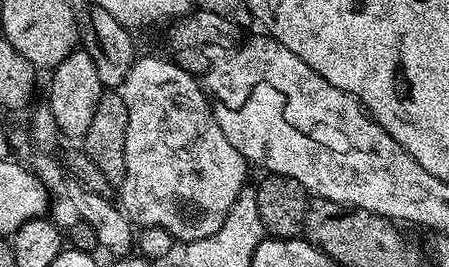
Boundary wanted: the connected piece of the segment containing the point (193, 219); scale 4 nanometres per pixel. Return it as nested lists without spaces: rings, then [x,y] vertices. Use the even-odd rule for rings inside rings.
[[[142,57],[135,58],[132,69],[128,69],[128,77],[124,77],[120,88],[122,100],[128,109],[128,129],[124,137],[126,176],[120,188],[120,199],[122,195],[120,207],[125,212],[127,218],[137,224],[139,228],[158,226],[160,229],[166,229],[178,241],[212,237],[212,233],[216,233],[216,229],[220,229],[220,225],[224,225],[224,217],[228,217],[232,205],[236,205],[236,201],[241,197],[244,188],[247,186],[246,170],[248,170],[248,164],[245,157],[234,148],[232,141],[228,141],[228,137],[224,137],[224,129],[220,129],[220,125],[212,113],[210,100],[203,84],[199,80],[197,83],[194,80],[197,78],[191,72],[178,66],[176,62],[171,61],[169,58],[166,59],[156,59],[154,57],[148,59],[142,59]]]

